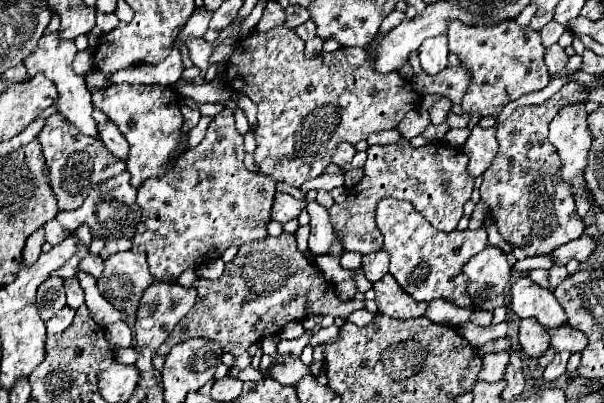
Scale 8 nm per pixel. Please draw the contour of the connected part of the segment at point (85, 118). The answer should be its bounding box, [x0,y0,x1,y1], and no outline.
[24,32,100,138]

